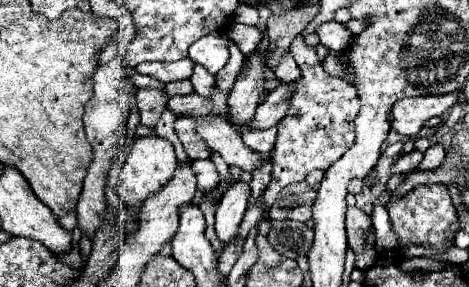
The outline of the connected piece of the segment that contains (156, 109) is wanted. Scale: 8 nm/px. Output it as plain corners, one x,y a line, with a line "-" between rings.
137,90
135,102
141,116
141,124
153,128
167,106
167,94
165,90

